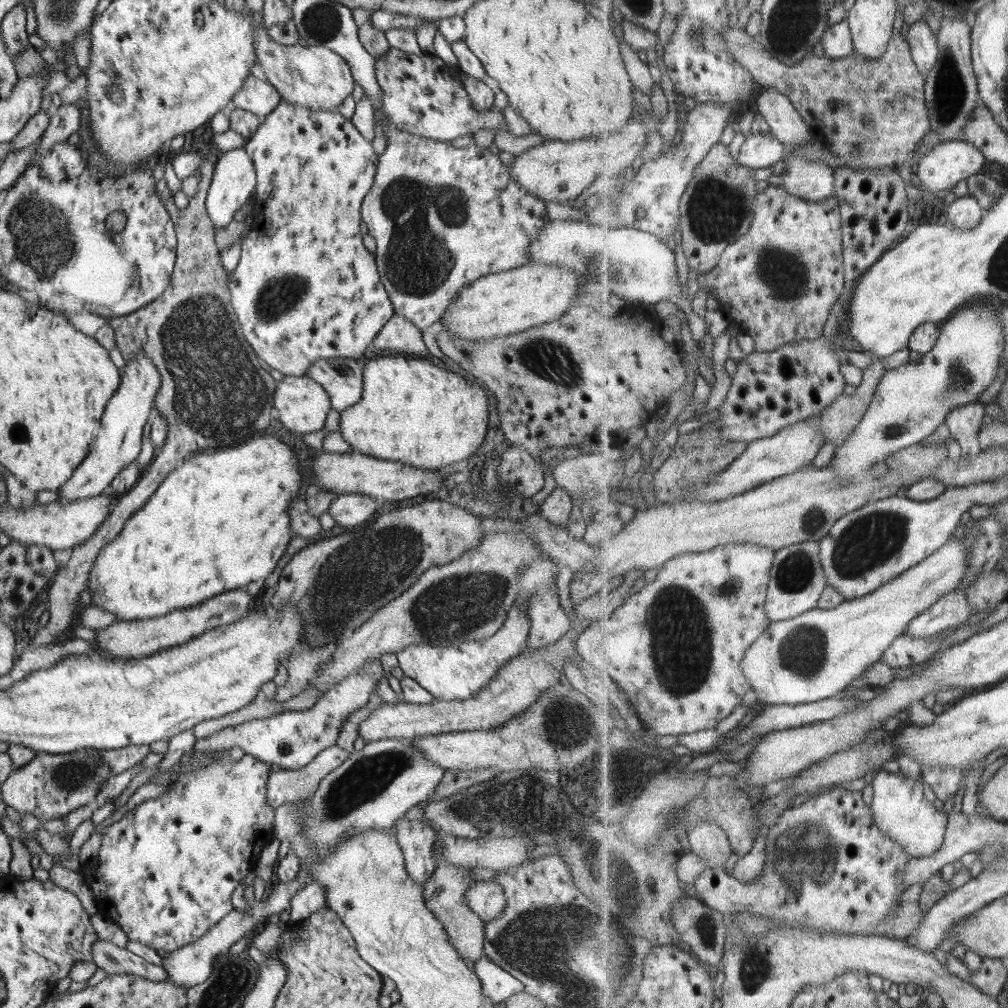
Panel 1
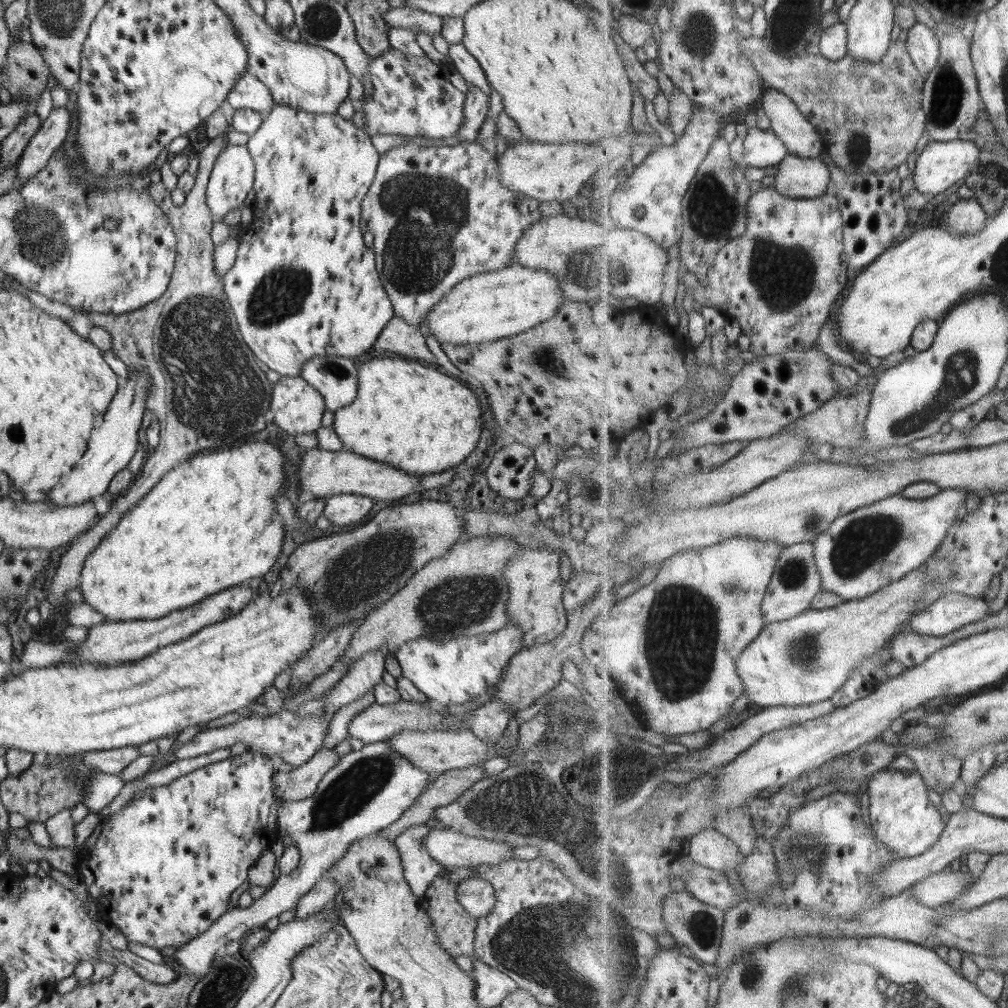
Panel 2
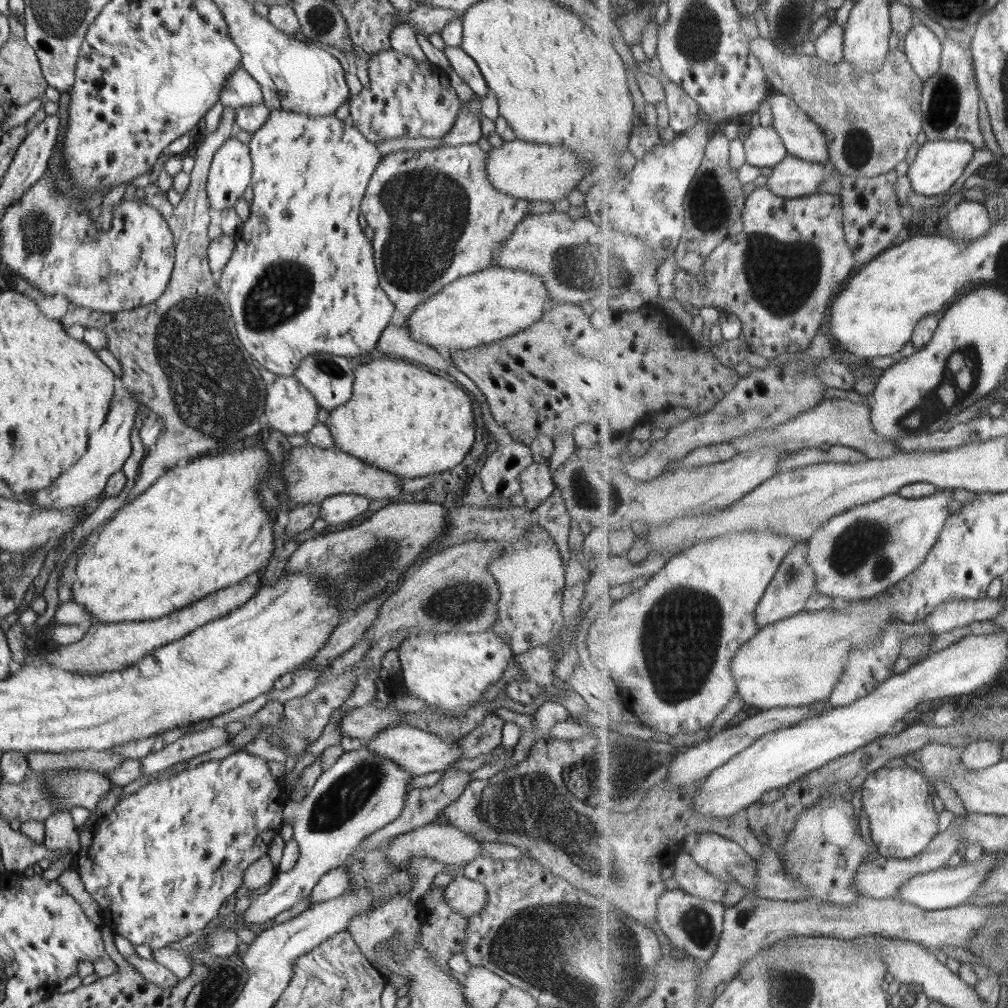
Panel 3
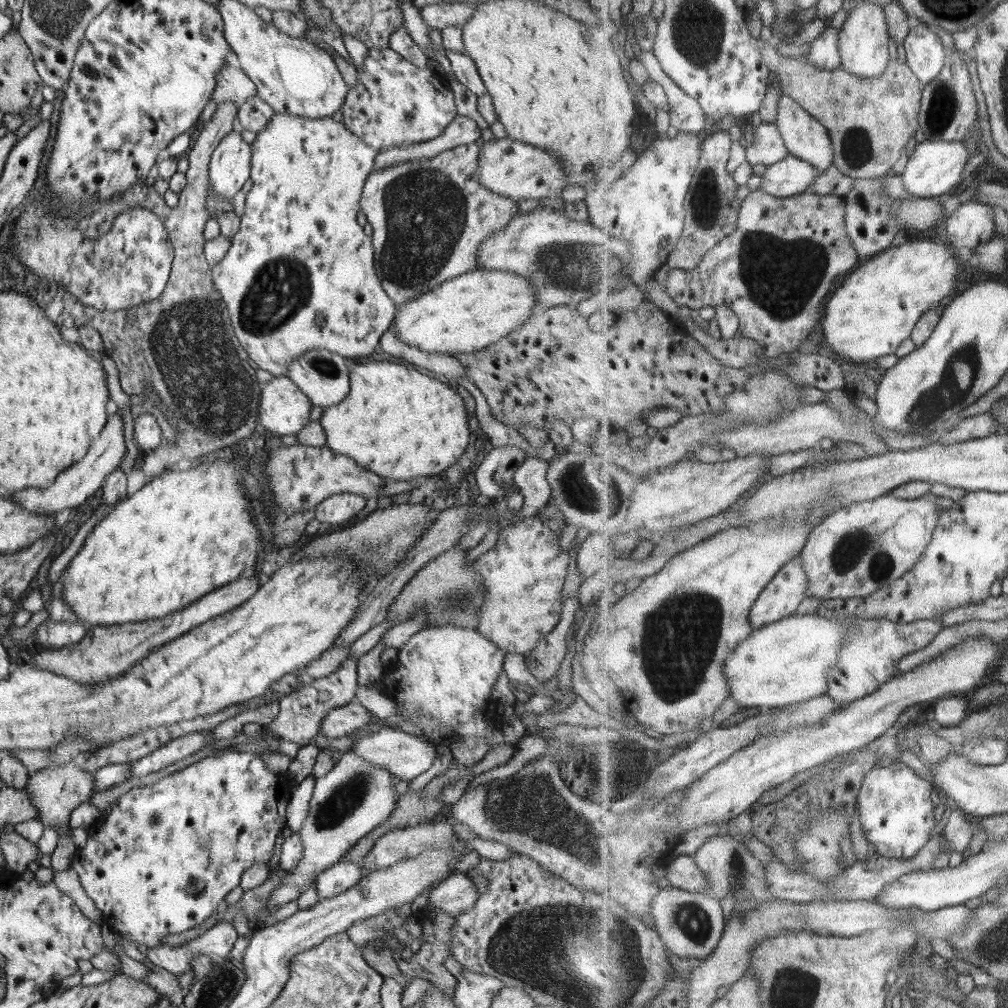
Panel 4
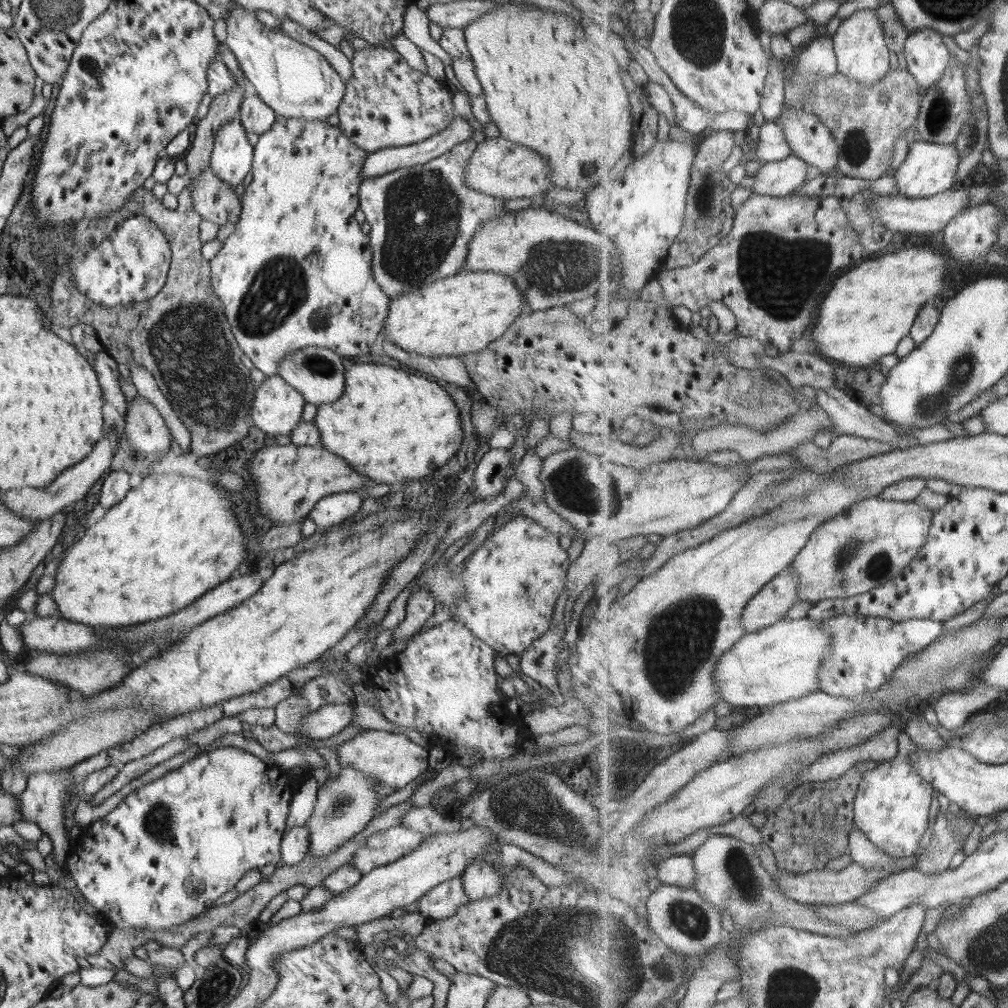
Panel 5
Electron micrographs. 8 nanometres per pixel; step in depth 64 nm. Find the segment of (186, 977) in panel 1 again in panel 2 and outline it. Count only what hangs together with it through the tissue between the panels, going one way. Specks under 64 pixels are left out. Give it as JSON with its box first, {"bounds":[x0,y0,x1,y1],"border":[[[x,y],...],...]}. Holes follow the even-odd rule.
{"bounds":[173,741,438,976],"border":[[[386,741],[366,744],[360,750],[341,756],[339,763],[322,777],[318,788],[310,798],[297,802],[283,802],[278,808],[278,838],[286,839],[297,846],[300,855],[298,867],[290,875],[281,875],[262,897],[253,900],[252,905],[243,909],[229,909],[216,922],[213,922],[206,932],[182,947],[178,947],[178,951],[173,955],[175,962],[179,966],[183,966],[186,975],[206,976],[216,957],[221,954],[229,942],[241,942],[244,935],[250,934],[252,930],[264,925],[270,918],[276,918],[286,910],[294,910],[298,899],[312,889],[314,884],[321,880],[332,866],[336,866],[342,860],[348,848],[352,846],[352,842],[364,840],[375,833],[378,834],[398,821],[404,812],[412,807],[418,796],[421,796],[431,785],[433,777],[438,777],[438,774],[419,769],[409,761],[408,757],[393,751]]]}

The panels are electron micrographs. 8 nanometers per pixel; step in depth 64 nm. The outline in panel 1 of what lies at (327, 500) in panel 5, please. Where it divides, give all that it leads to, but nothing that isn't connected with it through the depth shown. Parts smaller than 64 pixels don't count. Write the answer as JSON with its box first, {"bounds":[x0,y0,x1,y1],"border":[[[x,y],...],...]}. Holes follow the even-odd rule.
{"bounds":[327,493,380,526],"border":[[[364,493],[337,495],[327,510],[340,526],[360,526],[374,518],[380,501]]]}

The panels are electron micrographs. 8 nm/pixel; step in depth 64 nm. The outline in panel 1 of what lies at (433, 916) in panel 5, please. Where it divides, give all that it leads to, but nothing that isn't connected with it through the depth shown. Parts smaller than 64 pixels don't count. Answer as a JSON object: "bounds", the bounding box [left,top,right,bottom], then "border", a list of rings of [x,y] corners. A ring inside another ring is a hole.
{"bounds":[465,881,507,921],"border":[[[494,881],[476,882],[465,894],[470,908],[484,921],[500,918],[507,903],[503,888]]]}

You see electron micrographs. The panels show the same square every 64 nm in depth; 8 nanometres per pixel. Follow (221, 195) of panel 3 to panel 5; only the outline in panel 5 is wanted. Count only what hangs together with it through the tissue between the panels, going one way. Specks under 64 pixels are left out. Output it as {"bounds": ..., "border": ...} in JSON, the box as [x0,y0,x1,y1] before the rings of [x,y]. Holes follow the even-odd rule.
{"bounds":[209,118,253,187],"border":[[[238,118],[230,119],[215,134],[209,166],[220,180],[230,186],[236,187],[243,182],[253,163],[253,146],[246,134]]]}

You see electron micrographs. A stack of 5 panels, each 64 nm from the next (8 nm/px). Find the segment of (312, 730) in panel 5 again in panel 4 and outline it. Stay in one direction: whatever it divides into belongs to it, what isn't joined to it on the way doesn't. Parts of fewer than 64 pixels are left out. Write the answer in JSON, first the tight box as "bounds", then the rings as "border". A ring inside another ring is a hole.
{"bounds":[319,702,371,738],"border":[[[350,702],[326,713],[319,734],[326,738],[340,738],[368,728],[371,712],[359,702]]]}

